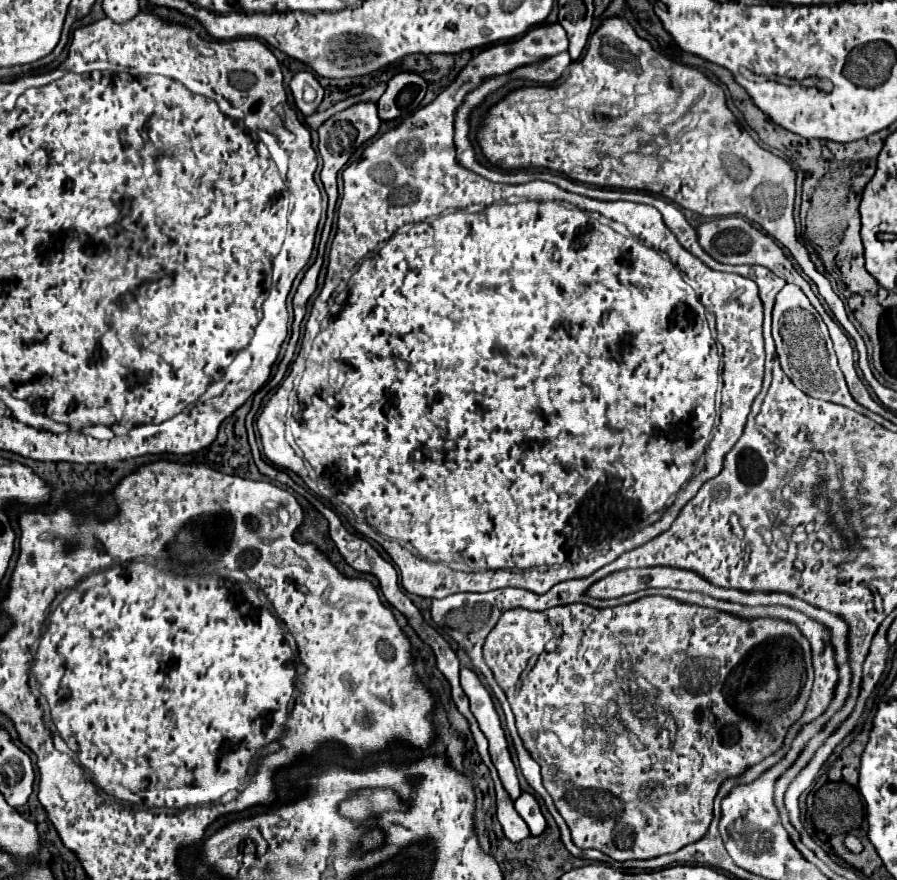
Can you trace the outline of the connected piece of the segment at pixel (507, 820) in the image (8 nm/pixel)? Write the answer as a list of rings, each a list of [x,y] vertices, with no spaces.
[[[508,805],[508,807],[500,809],[500,811],[504,811],[504,813],[498,813],[498,821],[500,821],[500,825],[502,825],[504,835],[506,835],[510,841],[516,843],[516,841],[522,841],[522,839],[526,839],[526,837],[530,835],[530,831],[528,831],[524,819],[516,813],[514,805]]]

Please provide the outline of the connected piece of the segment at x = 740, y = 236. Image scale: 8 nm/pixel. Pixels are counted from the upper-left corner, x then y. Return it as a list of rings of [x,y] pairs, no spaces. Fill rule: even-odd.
[[[722,217],[722,219],[714,219],[714,221],[708,221],[704,225],[698,227],[698,233],[700,233],[700,245],[704,247],[704,251],[708,251],[716,261],[720,263],[730,263],[730,265],[762,265],[762,267],[768,267],[772,273],[776,273],[778,277],[786,279],[788,283],[794,283],[798,285],[804,295],[810,299],[810,303],[814,305],[814,309],[820,313],[820,317],[824,319],[824,323],[828,325],[828,331],[842,331],[842,327],[826,313],[826,309],[822,307],[822,303],[818,301],[818,297],[812,293],[808,281],[794,269],[794,265],[788,261],[788,257],[784,255],[784,251],[776,245],[776,241],[766,235],[764,231],[756,229],[754,225],[750,225],[746,219],[742,217]]]

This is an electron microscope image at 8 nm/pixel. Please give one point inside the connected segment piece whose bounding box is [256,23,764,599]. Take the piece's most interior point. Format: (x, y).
(535, 315)

